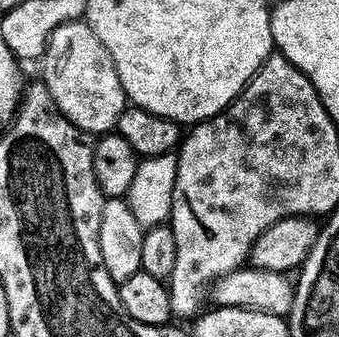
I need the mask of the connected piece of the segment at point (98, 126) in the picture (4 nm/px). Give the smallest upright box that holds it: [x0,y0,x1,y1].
[41,21,129,137]

